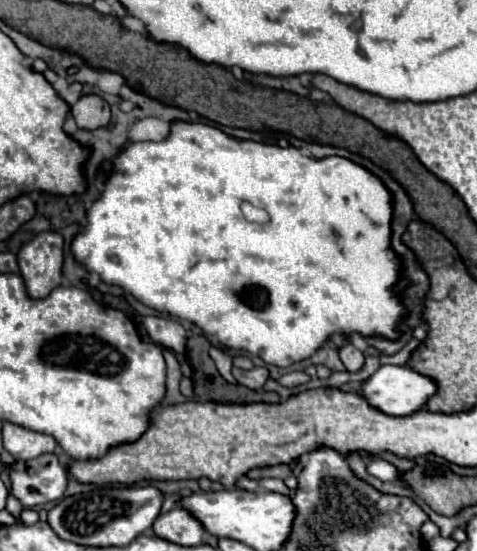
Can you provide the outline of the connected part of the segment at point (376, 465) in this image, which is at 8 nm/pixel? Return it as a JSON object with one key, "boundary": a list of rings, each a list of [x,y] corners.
{"boundary":[[[370,460],[370,462],[366,462],[366,472],[368,472],[370,476],[380,478],[380,480],[398,482],[398,470],[396,470],[392,464],[384,462],[384,460]]]}

